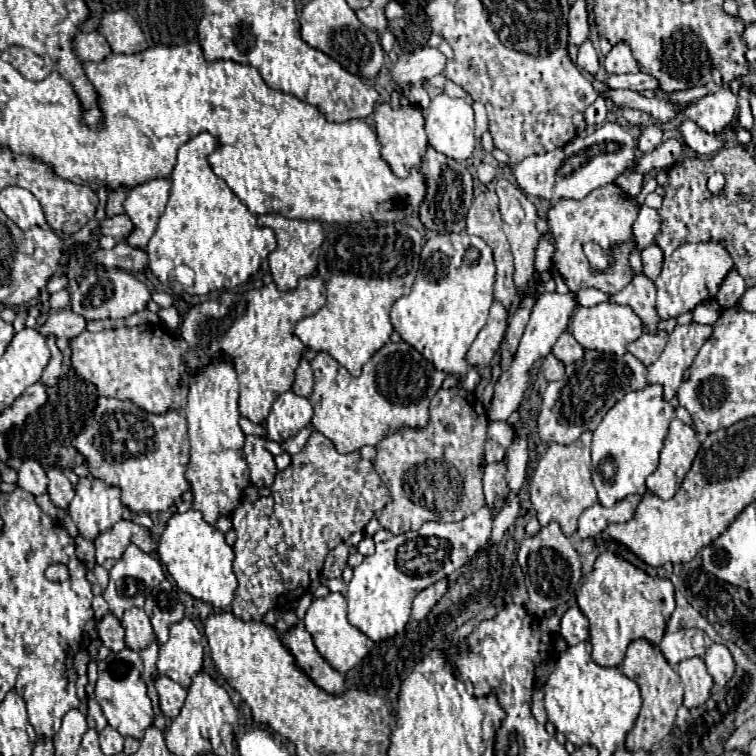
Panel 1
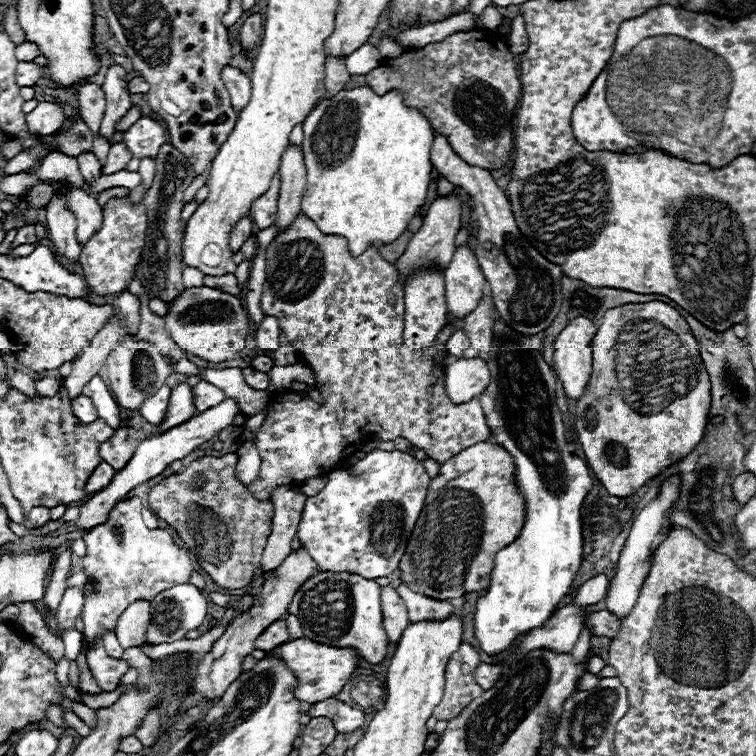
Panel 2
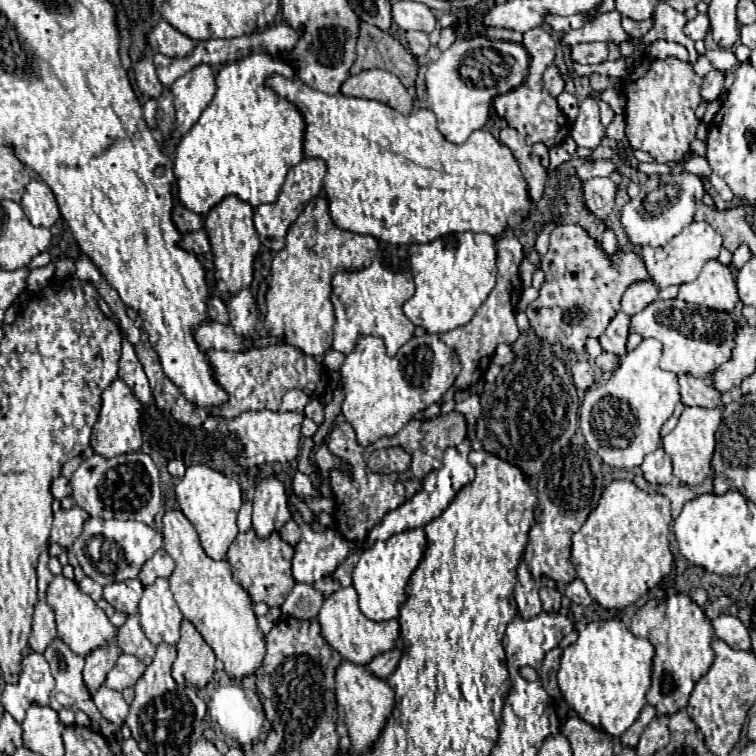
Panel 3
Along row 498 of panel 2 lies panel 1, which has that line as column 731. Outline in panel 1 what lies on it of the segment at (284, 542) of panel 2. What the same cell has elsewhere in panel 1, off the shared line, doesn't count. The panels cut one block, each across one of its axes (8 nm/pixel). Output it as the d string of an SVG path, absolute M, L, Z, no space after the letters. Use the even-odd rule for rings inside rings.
M732 270L732 272L724 278L724 282L720 284L720 290L718 290L718 294L716 294L716 302L718 302L722 308L730 308L730 306L738 304L740 296L744 294L744 290L746 290L746 286L744 286L742 276L740 276L736 270Z

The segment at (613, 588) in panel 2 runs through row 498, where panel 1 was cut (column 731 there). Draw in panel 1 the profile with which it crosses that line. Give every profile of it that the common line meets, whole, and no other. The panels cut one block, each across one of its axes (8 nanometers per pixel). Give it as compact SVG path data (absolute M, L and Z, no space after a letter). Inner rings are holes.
M712 644L706 650L706 668L718 686L724 686L734 674L734 660L724 644Z

